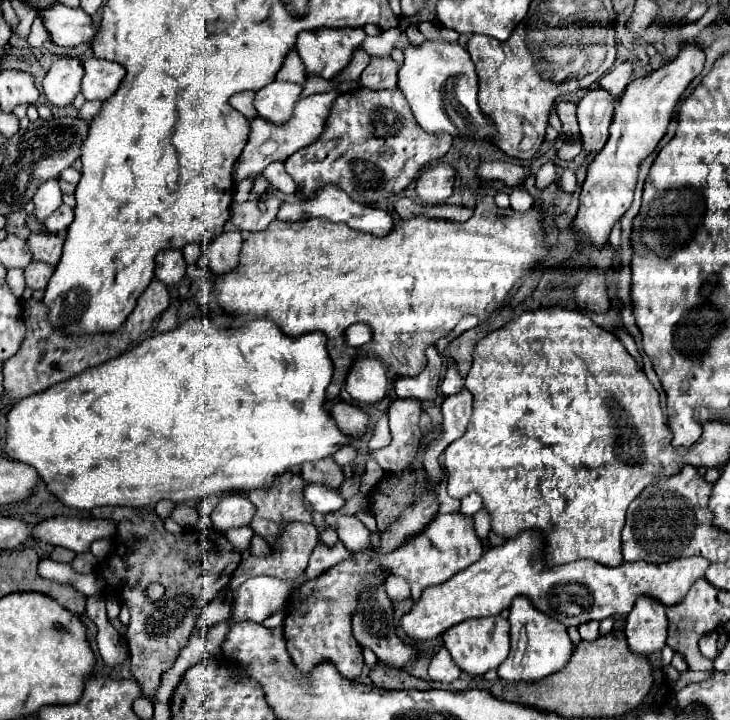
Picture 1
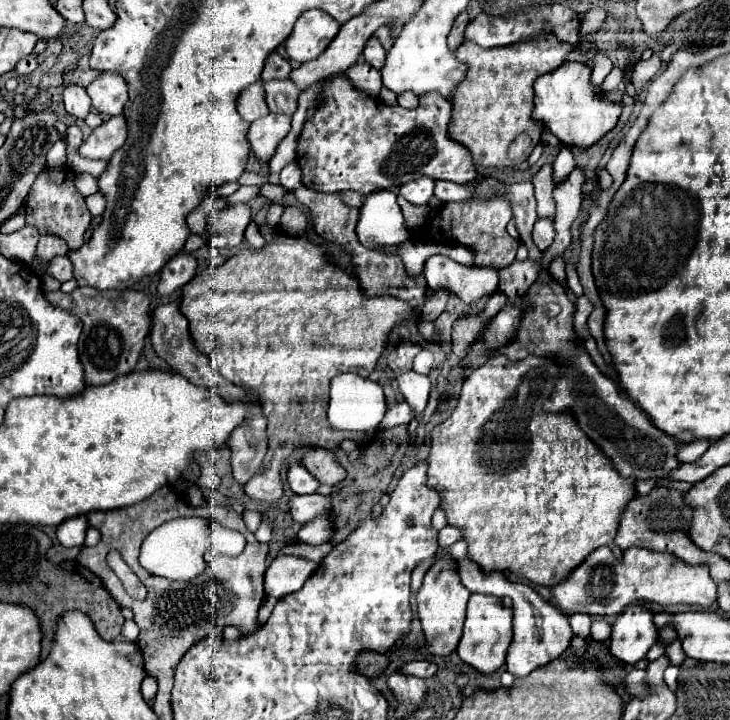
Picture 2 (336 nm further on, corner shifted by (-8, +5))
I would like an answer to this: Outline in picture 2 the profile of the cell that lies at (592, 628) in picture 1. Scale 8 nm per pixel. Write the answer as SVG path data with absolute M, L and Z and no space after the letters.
M575 613L575 615L569 615L569 623L571 623L575 635L579 635L579 637L589 637L593 617L591 617L591 615L585 615L585 613Z

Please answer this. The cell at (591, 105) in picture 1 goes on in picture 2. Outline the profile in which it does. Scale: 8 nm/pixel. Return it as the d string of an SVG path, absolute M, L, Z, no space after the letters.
M563 147L557 159L553 161L553 167L555 167L555 179L563 179L565 175L569 175L577 167L573 151L569 147Z

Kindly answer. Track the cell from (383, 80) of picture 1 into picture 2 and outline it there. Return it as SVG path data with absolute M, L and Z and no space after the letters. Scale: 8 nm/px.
M375 35L367 41L367 45L363 49L363 57L375 69L381 69L385 65L385 49L383 49L381 41Z

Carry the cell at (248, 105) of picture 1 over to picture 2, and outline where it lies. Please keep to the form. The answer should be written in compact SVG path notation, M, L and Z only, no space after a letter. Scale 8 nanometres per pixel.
M257 81L253 85L249 85L237 99L237 111L239 115L247 121L253 123L259 117L265 117L269 113L267 103L265 103L265 89L263 89L263 81Z

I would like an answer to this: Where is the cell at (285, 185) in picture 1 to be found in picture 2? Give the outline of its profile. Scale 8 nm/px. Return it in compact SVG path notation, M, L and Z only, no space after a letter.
M239 187L233 195L227 197L229 203L249 203L253 197L257 197L261 187Z

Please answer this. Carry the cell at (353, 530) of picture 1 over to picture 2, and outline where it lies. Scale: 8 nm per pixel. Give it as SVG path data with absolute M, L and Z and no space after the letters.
M295 495L291 501L291 515L297 523L309 523L319 515L331 515L333 511L333 499L331 495Z

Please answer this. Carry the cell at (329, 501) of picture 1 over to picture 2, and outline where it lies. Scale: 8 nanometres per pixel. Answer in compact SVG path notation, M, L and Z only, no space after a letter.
M295 463L295 465L289 467L287 481L289 481L291 491L297 493L297 495L311 495L319 487L319 481L303 465L299 465L299 463Z

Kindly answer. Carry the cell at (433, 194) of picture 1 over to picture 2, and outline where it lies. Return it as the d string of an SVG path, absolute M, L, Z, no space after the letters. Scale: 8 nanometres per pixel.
M419 177L417 181L409 181L401 187L401 195L413 205L425 205L435 191L435 179Z

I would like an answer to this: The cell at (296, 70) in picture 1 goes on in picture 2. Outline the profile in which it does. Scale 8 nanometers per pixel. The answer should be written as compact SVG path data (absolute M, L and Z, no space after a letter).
M271 53L265 61L265 69L261 79L271 81L271 79L285 79L291 73L291 65L287 59L283 59L279 53Z

